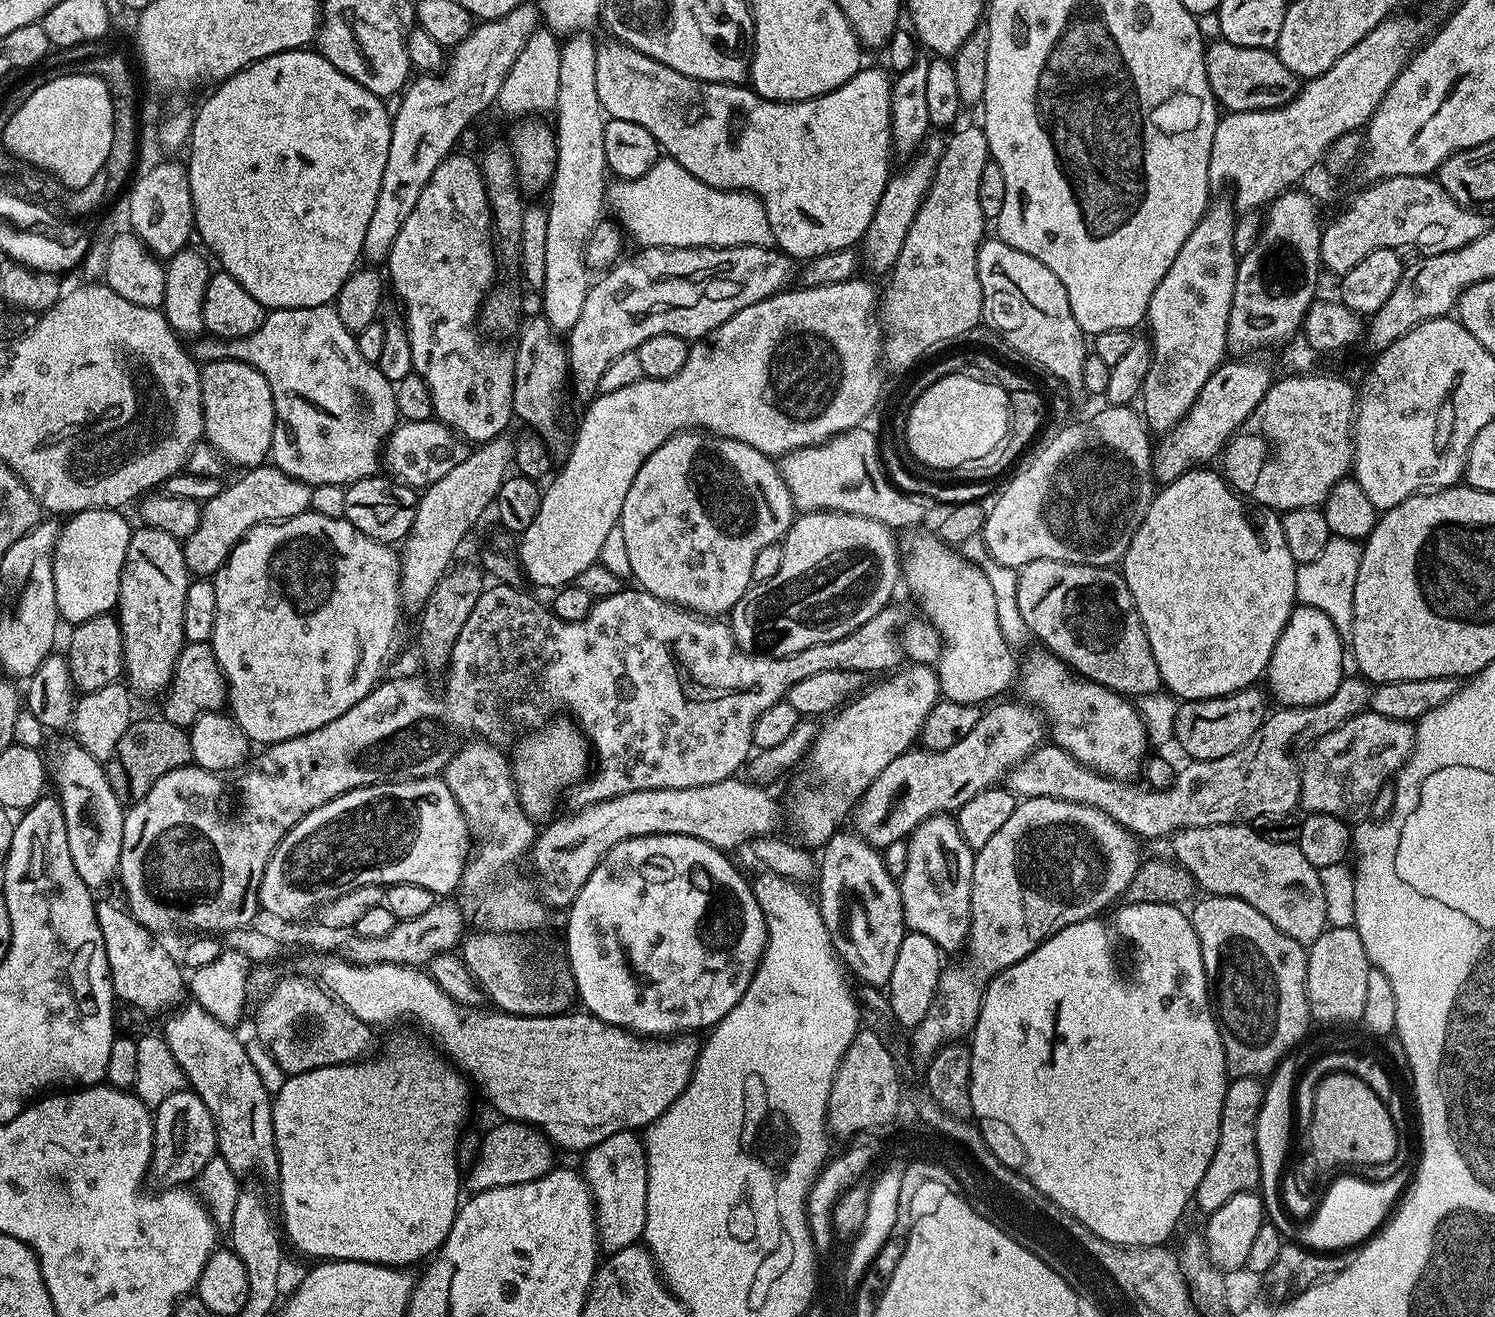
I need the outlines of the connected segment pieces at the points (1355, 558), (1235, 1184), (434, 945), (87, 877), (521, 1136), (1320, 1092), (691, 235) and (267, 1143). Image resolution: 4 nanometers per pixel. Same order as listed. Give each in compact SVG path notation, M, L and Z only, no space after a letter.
M1333 536L1328 540L1314 562L1297 565L1295 572L1295 594L1299 605L1314 606L1322 610L1334 623L1341 639L1348 640L1353 632L1354 587L1358 578L1358 568L1361 565L1361 545L1350 539Z
M1238 1076L1229 1083L1226 1098L1222 1102L1218 1146L1214 1150L1214 1158L1210 1158L1210 1166L1206 1166L1206 1174L1202 1174L1202 1182L1198 1182L1198 1190L1194 1197L1195 1207L1200 1207L1204 1214L1211 1214L1218 1210L1218 1206L1230 1202L1234 1194L1259 1189L1255 1127L1258 1112L1262 1107L1264 1089L1265 1085L1255 1076Z
M438 902L419 918L399 921L390 934L382 938L362 938L353 935L348 944L346 959L352 964L411 964L427 965L428 961L443 952L451 952L461 943L466 932L463 912L452 902Z
M75 738L60 740L52 748L50 756L50 780L56 789L54 795L60 801L66 818L66 842L70 842L70 858L74 858L74 870L88 888L99 890L117 879L122 854L122 826L125 805L120 803L114 790L110 790L108 773L101 761L82 750Z
M504 1120L499 1123L488 1133L483 1133L476 1159L467 1169L466 1184L467 1187L468 1184L472 1187L473 1193L502 1186L518 1186L522 1182L534 1182L552 1171L557 1163L557 1153L552 1141L539 1128L533 1128L530 1124L519 1124L517 1120Z
M1331 1072L1314 1094L1312 1121L1306 1129L1312 1152L1324 1164L1380 1164L1390 1162L1401 1147L1389 1105L1362 1078L1349 1072Z
M661 158L650 170L646 170L646 174L642 174L642 178L634 178L633 180L620 180L620 208L624 211L623 227L632 234L637 240L637 245L645 248L733 248L734 246L762 246L763 248L773 247L774 241L772 231L770 230L770 218L766 218L766 210L761 200L752 192L734 191L727 192L721 188L714 186L706 186L706 182L702 182L698 178L694 178L694 174L690 174L690 170L686 170L682 166L678 166L678 162L671 158Z
M194 1002L169 1011L167 1016L162 1029L164 1041L184 1071L187 1087L200 1095L214 1118L218 1156L225 1159L226 1165L240 1178L256 1175L264 1180L279 1181L280 1159L272 1125L273 1097L243 1042L229 1025L218 1022L214 1014L206 1014L206 1010Z

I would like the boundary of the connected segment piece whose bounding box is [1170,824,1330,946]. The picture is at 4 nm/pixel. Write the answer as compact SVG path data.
M1219 824L1218 826L1202 826L1201 828L1184 828L1171 837L1171 855L1177 864L1185 868L1196 879L1197 885L1205 893L1214 896L1229 896L1242 902L1250 902L1258 914L1266 914L1278 930L1282 930L1298 943L1311 946L1329 927L1328 896L1324 893L1324 880L1321 869L1306 859L1299 843L1283 844L1270 842L1260 835L1255 827L1248 824Z

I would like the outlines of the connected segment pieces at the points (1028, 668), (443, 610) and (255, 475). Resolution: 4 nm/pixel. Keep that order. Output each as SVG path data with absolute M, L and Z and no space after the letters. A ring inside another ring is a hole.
M1039 651L1025 664L1023 661L1018 672L1018 689L1024 695L1021 696L1023 703L1046 717L1051 743L1064 748L1095 772L1115 780L1135 781L1141 775L1150 752L1148 731L1140 717L1139 707L1129 697L1077 676L1064 661L1051 653Z
M457 565L449 569L446 575L429 596L424 607L420 610L420 632L418 634L418 650L425 666L430 670L443 671L452 656L454 642L462 632L474 603L486 587L483 571L475 565ZM485 580L485 581L484 581Z
M265 462L247 469L232 485L221 487L214 498L203 501L198 530L183 541L184 561L196 578L212 578L226 562L236 543L254 526L294 518L312 506L313 485L290 478L281 468Z

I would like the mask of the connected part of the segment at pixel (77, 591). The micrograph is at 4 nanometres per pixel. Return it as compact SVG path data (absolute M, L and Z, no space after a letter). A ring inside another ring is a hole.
M95 508L73 512L63 521L53 550L54 590L61 621L69 620L69 625L75 626L115 609L122 566L134 531L124 514L114 508Z

